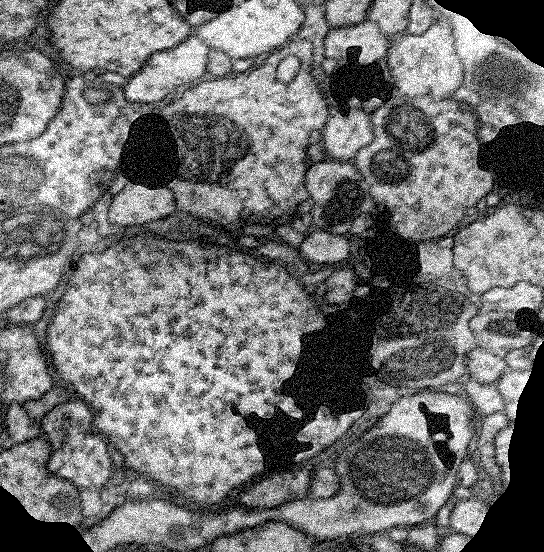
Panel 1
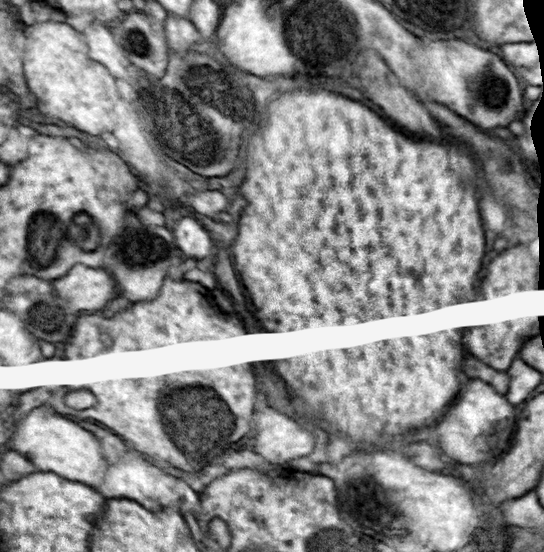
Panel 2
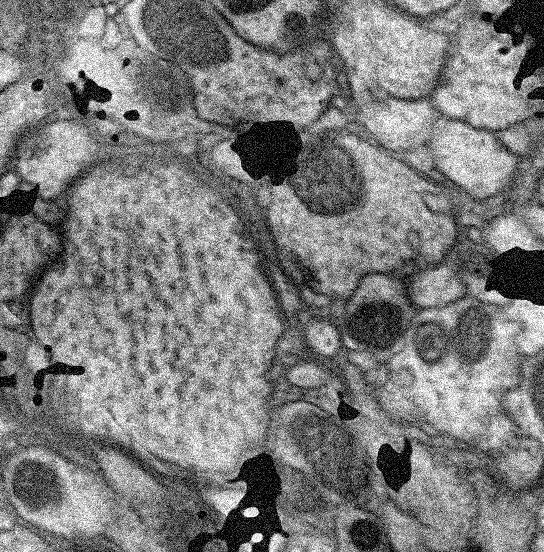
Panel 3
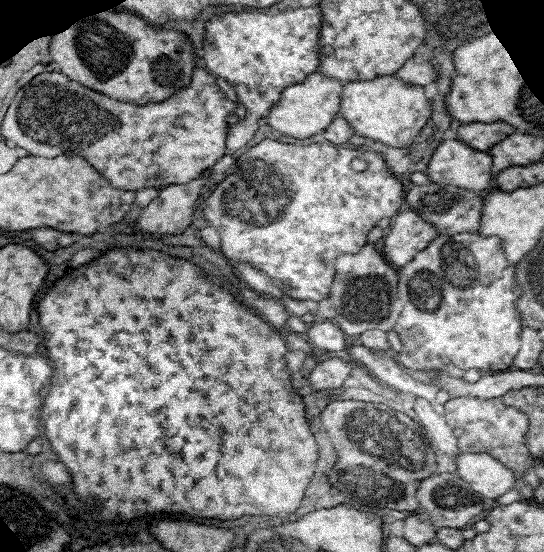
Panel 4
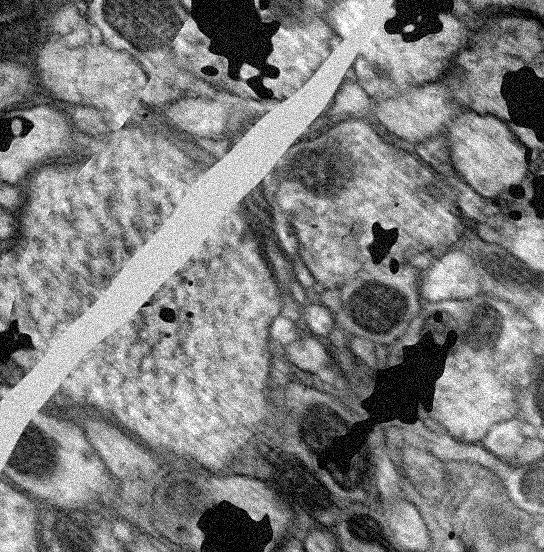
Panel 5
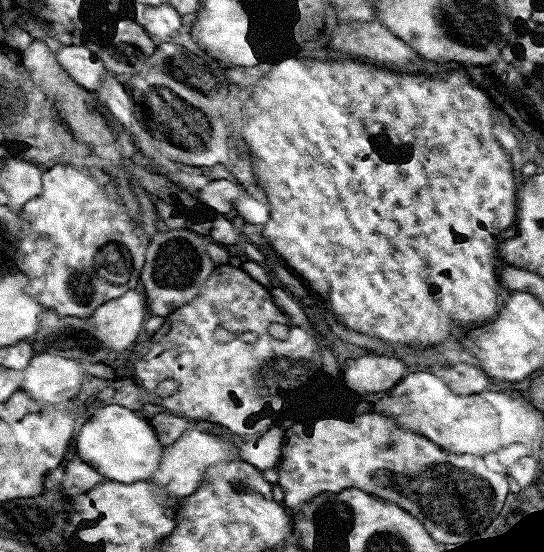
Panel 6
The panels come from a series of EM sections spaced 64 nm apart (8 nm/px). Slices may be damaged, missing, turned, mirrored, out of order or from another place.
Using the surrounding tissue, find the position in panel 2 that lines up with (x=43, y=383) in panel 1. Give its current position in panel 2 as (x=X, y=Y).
(x=478, y=391)

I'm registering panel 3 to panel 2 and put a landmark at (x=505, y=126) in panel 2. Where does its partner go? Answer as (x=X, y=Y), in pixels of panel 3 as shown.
(x=19, y=445)

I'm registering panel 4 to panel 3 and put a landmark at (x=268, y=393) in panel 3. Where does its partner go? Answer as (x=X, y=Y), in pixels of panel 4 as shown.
(x=298, y=409)

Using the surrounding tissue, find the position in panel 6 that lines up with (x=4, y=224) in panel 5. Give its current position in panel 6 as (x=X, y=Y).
(x=513, y=251)

